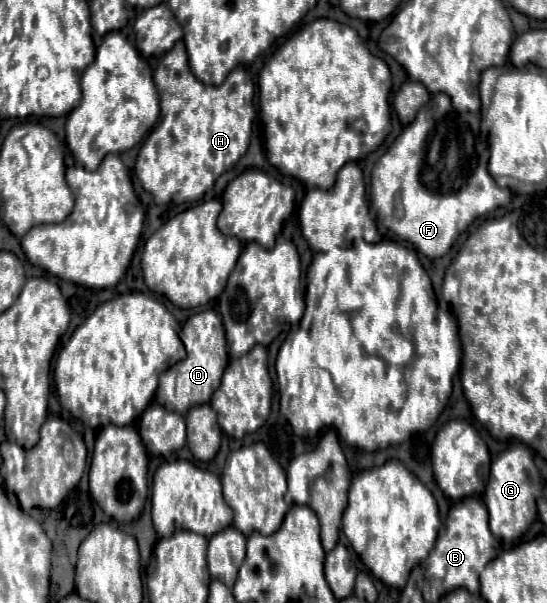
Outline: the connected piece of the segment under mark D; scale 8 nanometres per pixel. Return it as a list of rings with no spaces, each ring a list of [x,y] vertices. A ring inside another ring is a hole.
[[[209,309],[191,315],[187,323],[182,325],[179,337],[187,349],[187,357],[161,373],[155,401],[161,403],[167,411],[185,415],[191,407],[209,403],[213,391],[221,383],[221,375],[227,367],[229,357],[227,357],[225,329],[221,323],[221,315],[217,315],[217,311]]]

